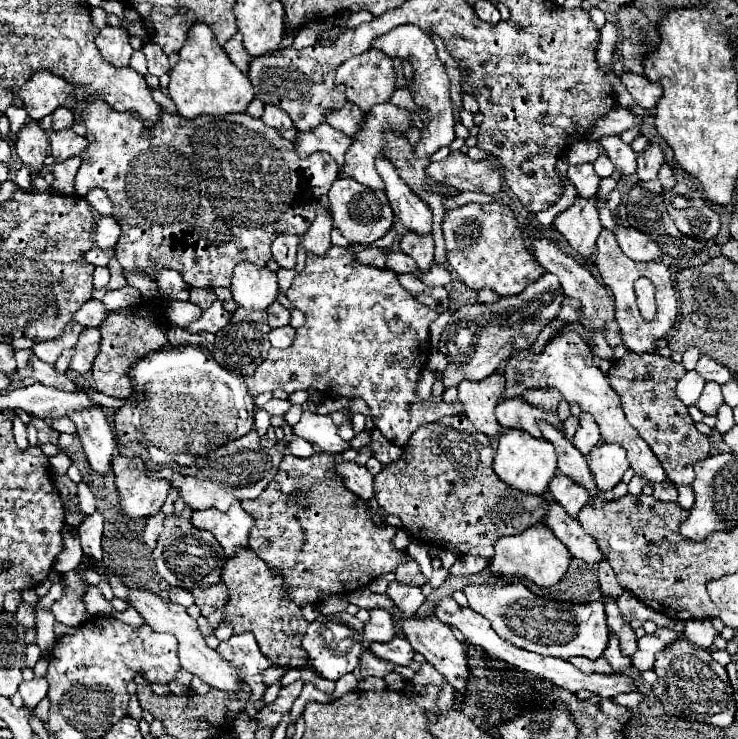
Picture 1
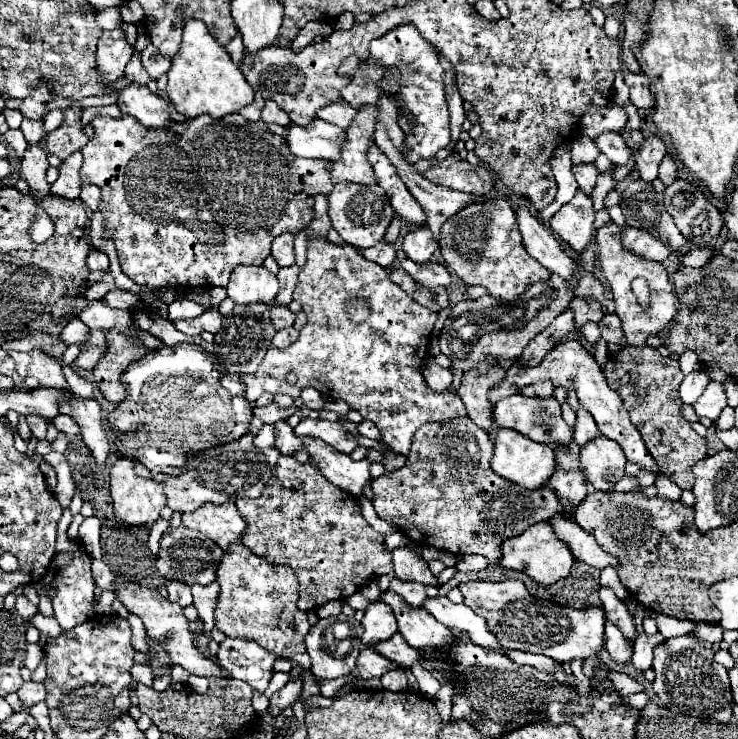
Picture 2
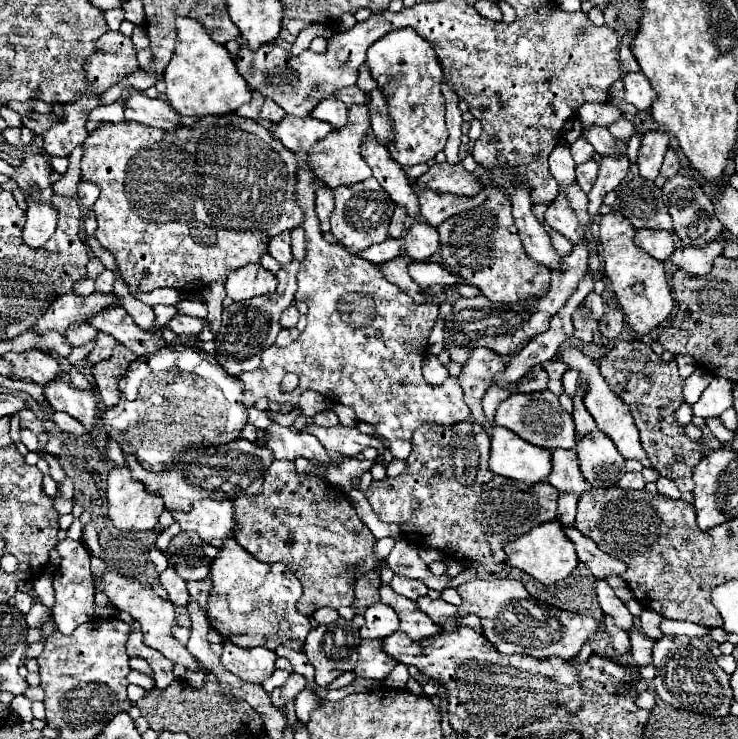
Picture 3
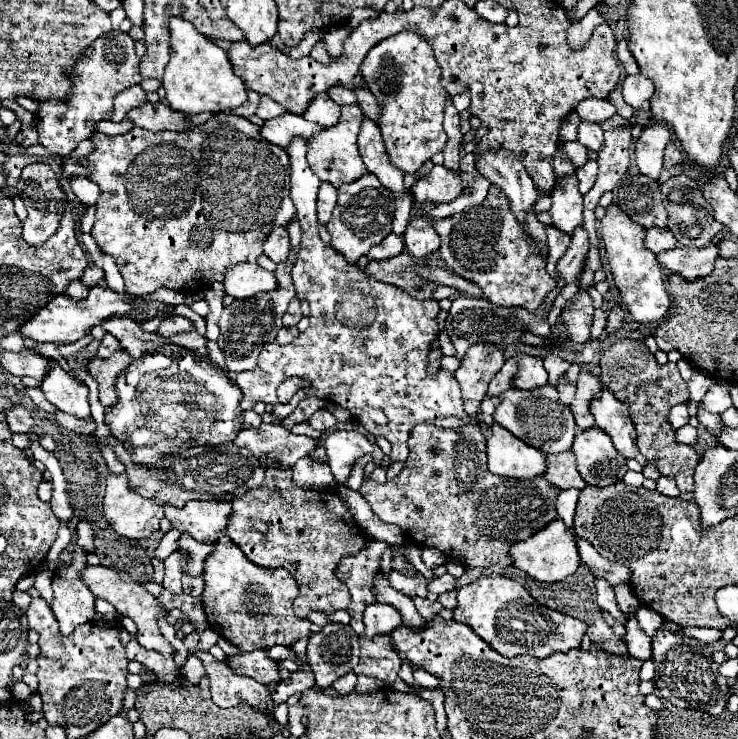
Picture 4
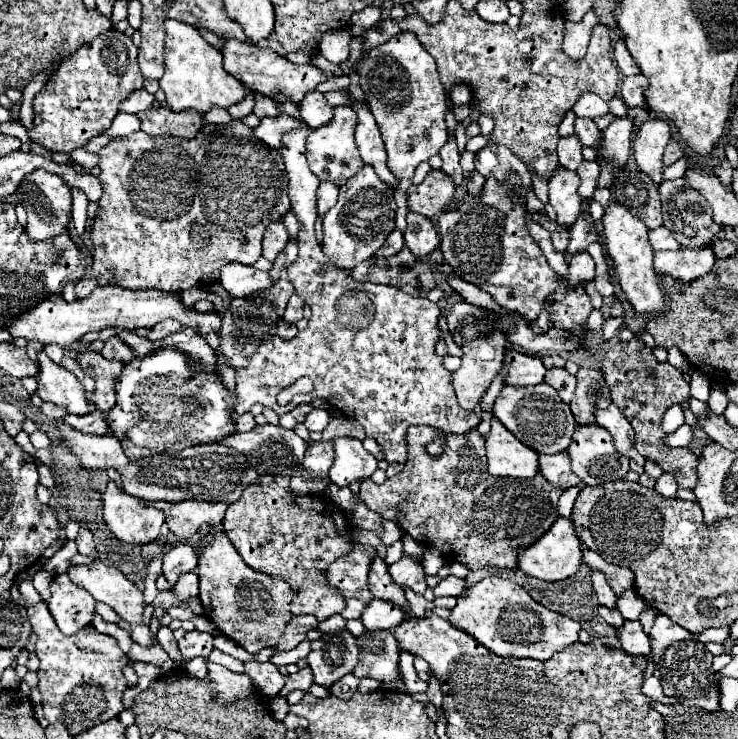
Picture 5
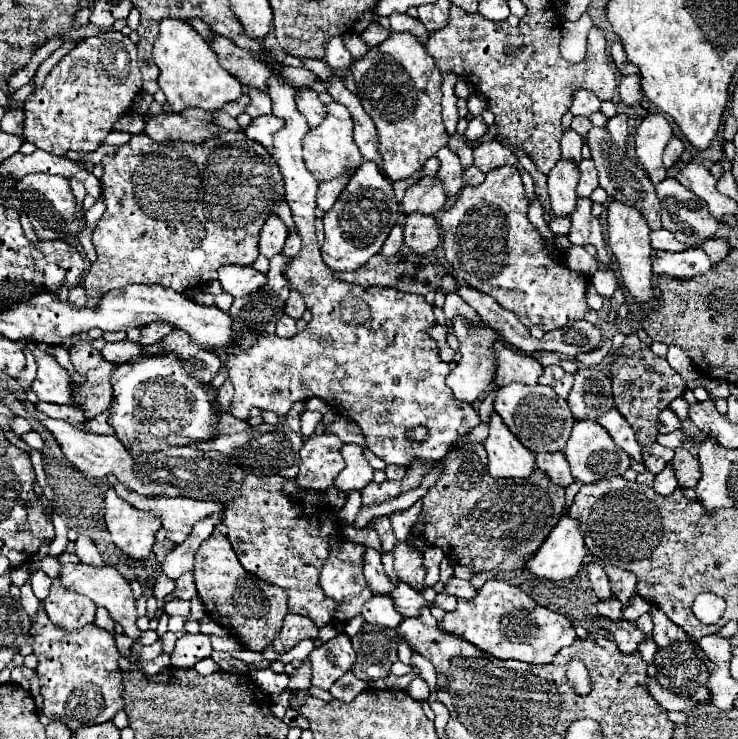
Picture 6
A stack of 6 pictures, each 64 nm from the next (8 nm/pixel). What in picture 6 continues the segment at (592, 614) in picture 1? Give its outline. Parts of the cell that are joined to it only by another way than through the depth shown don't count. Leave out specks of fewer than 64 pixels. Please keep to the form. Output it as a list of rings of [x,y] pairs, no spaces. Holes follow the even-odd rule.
[[[486,580],[486,584],[476,590],[472,600],[458,600],[456,610],[448,612],[440,620],[440,628],[462,636],[490,656],[502,660],[524,660],[532,664],[552,662],[556,652],[576,640],[574,624],[566,616],[536,604],[526,592],[502,580]]]

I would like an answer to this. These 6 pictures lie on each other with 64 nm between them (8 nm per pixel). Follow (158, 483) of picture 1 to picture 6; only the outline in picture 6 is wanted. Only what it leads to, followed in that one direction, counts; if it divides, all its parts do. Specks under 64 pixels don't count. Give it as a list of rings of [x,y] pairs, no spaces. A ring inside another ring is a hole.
[[[110,486],[104,498],[106,504],[106,526],[112,534],[112,542],[128,552],[136,560],[144,560],[150,554],[150,548],[160,530],[160,518],[152,512],[144,512],[120,498]]]

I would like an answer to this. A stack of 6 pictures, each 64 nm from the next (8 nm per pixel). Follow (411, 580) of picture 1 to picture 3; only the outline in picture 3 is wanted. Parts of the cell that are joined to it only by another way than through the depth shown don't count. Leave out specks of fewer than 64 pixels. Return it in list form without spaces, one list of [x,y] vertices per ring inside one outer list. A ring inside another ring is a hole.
[[[400,540],[388,556],[388,566],[398,576],[422,580],[428,588],[442,592],[446,588],[446,584],[450,582],[450,578],[448,576],[434,576],[418,552],[420,552],[418,546],[410,544],[410,540]]]

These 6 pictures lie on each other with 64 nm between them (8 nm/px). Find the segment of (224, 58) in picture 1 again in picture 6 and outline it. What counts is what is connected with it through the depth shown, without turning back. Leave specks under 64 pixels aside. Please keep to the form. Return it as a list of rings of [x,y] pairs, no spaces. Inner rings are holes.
[[[164,18],[160,22],[160,38],[154,44],[154,62],[160,68],[160,90],[166,94],[166,102],[172,112],[182,112],[190,106],[218,110],[242,96],[242,84],[218,64],[218,56],[212,46],[184,20]]]

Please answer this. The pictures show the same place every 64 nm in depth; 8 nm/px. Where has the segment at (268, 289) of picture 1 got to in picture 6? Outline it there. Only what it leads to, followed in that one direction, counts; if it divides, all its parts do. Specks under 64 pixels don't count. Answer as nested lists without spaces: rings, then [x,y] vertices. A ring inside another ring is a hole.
[[[220,266],[218,272],[218,280],[224,288],[224,292],[228,292],[234,298],[246,296],[250,292],[256,292],[258,288],[262,288],[268,282],[268,276],[254,270],[252,266]]]

